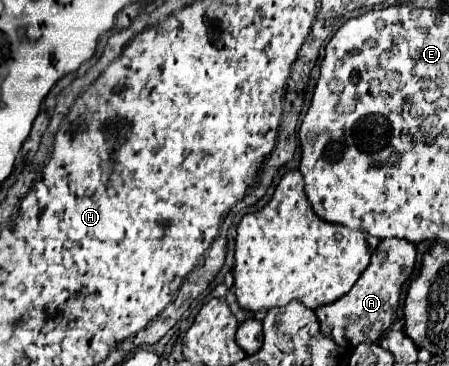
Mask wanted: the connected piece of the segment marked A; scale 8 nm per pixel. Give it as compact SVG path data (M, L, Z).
M402 239L380 241L378 249L372 253L370 265L362 277L354 283L354 289L330 305L316 309L322 333L326 333L336 345L344 349L354 349L360 343L378 343L386 329L396 321L396 311L400 305L402 285L410 279L416 265L416 245Z

